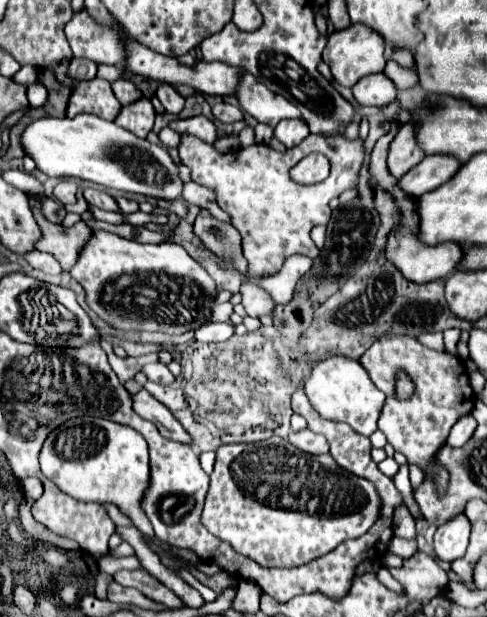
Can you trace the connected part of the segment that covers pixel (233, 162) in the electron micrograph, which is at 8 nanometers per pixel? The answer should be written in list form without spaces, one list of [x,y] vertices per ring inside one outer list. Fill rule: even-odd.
[[[182,134],[180,160],[190,168],[190,176],[196,184],[212,188],[216,192],[218,206],[232,216],[232,224],[242,236],[244,258],[250,262],[250,278],[268,278],[280,272],[284,260],[294,254],[316,258],[320,250],[310,238],[314,226],[326,226],[330,220],[328,202],[342,192],[356,188],[358,172],[364,164],[364,140],[348,140],[344,134],[314,136],[310,134],[300,146],[286,150],[284,154],[270,146],[252,144],[248,148],[218,152],[212,144],[202,142],[196,136]],[[310,152],[330,154],[330,176],[314,186],[302,186],[290,180],[290,168],[296,166]]]

